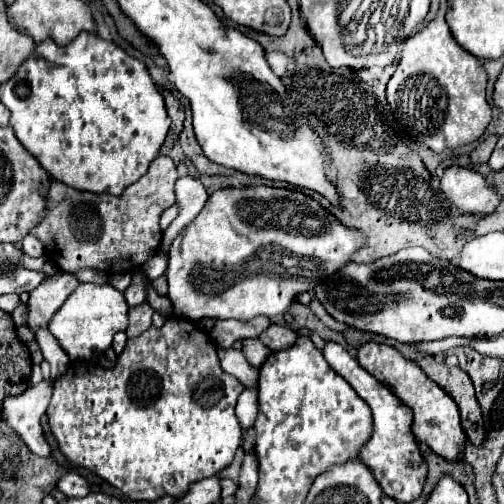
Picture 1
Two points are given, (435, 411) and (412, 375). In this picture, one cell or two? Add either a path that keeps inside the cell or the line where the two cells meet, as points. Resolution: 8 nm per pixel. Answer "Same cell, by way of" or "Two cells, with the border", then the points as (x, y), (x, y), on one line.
Same cell, by way of (423, 393)

